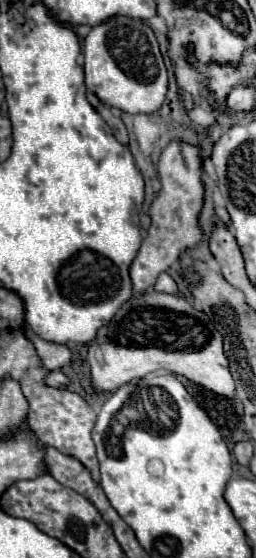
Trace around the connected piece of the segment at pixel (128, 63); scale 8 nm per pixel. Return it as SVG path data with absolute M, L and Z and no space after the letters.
M113 16L91 28L83 42L85 84L97 98L127 114L151 114L161 108L169 78L153 30L135 18Z

